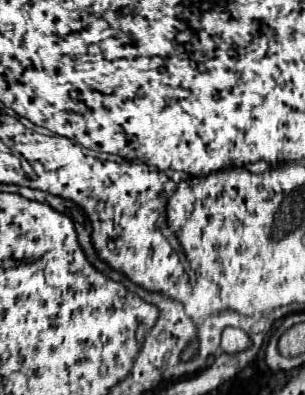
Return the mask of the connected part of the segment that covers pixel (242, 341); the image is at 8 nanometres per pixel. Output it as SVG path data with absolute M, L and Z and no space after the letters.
M225 328L221 342L223 342L223 346L221 346L223 352L241 352L241 350L249 348L245 332L237 330L237 328Z

